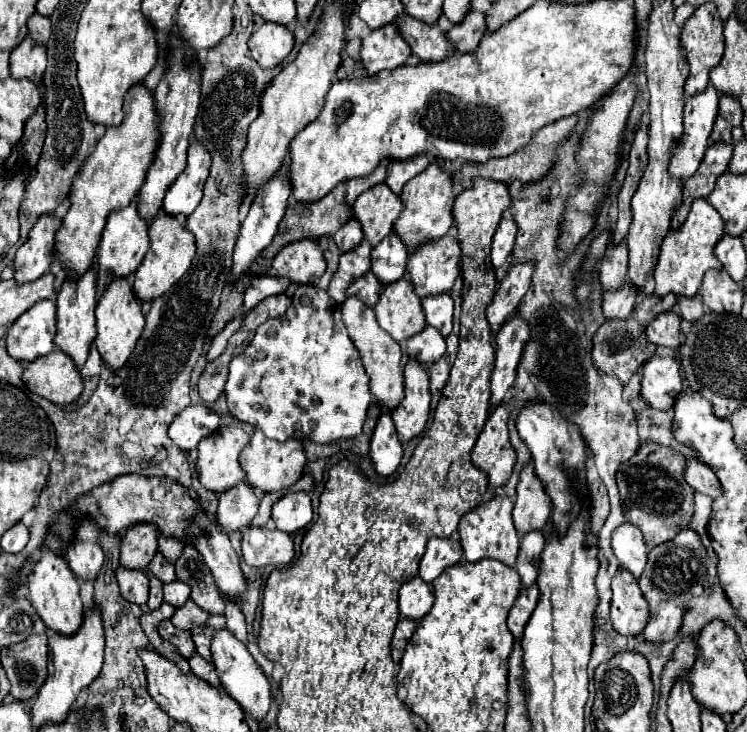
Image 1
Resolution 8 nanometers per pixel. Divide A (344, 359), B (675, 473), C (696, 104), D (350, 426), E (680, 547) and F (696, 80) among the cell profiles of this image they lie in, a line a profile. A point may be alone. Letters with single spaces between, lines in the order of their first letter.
A D
B
C
E
F

